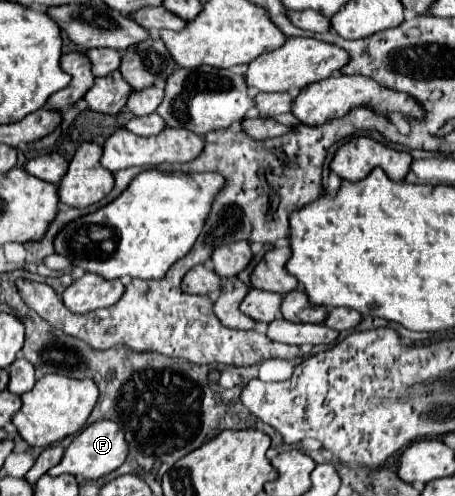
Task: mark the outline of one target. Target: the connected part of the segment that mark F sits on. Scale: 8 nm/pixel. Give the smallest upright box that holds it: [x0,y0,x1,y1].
[48,420,128,480]

